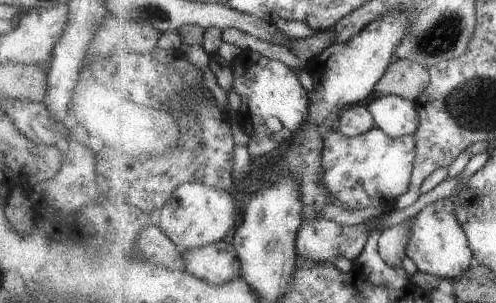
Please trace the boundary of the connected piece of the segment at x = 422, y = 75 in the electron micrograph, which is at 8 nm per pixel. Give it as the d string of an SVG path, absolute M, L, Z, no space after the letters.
M397 59L388 68L382 80L377 82L378 96L396 95L415 101L430 84L430 71L413 60Z

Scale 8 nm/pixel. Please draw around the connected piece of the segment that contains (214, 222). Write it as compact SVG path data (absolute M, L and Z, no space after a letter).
M186 183L173 192L171 199L156 215L156 225L181 250L204 248L223 241L237 220L237 202L231 190L220 190L202 183Z

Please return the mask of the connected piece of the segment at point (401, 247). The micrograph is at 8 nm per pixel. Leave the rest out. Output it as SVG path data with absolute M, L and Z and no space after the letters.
M411 216L402 224L397 224L395 228L387 228L381 234L381 258L387 262L388 266L398 268L403 266L405 258L407 258L406 250L411 236L411 222L417 216Z

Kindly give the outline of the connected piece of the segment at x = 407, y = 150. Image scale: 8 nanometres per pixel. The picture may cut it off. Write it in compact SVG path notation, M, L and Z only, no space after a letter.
M376 127L356 138L348 138L335 129L323 144L324 182L332 196L347 209L363 210L379 204L389 206L412 187L416 159L415 133L396 138Z

